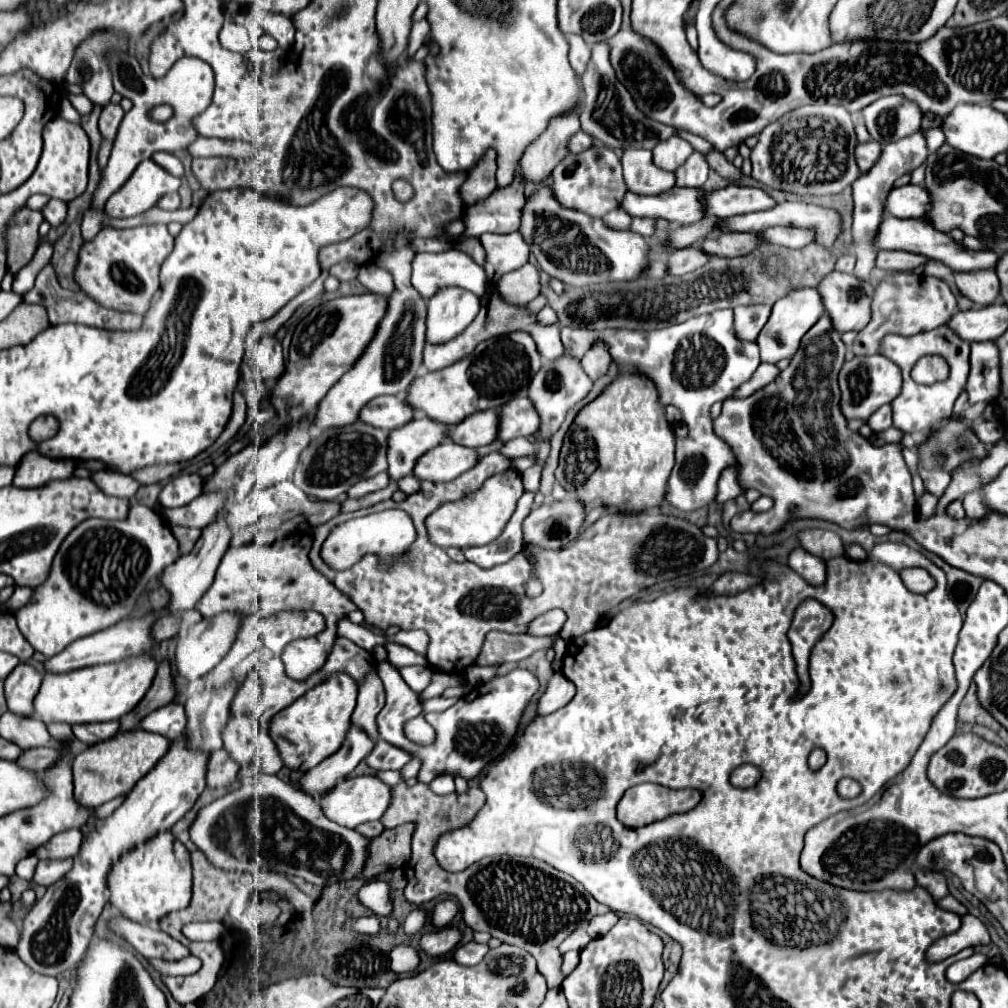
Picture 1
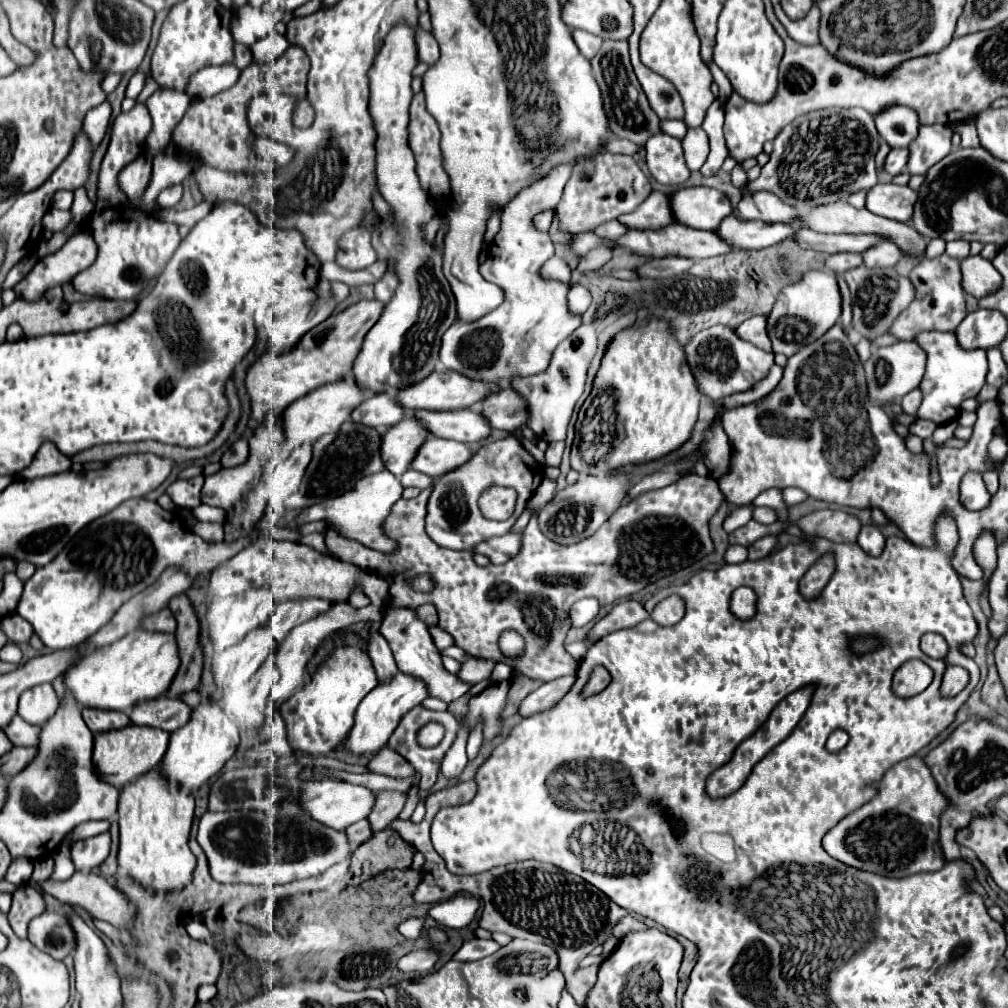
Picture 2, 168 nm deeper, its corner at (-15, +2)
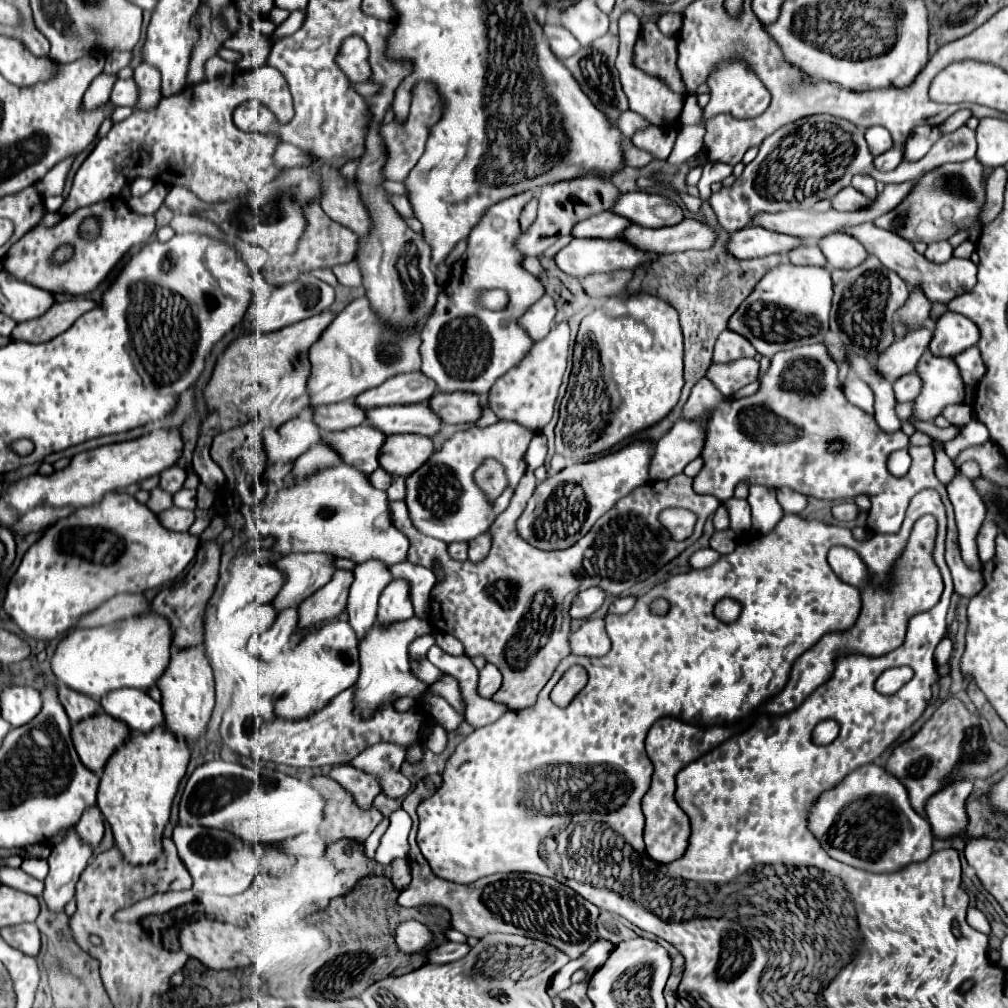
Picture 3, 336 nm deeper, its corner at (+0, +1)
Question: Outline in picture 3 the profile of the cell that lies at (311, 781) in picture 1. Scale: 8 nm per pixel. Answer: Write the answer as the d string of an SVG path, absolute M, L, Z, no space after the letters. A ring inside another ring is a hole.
M411 617L407 621L401 621L397 625L373 625L369 633L365 633L365 639L359 641L359 663L361 673L355 689L357 697L357 713L361 717L371 717L373 711L385 701L385 699L397 699L397 697L417 697L427 689L423 681L411 675L409 671L409 645L413 639L431 633L431 625L425 619Z

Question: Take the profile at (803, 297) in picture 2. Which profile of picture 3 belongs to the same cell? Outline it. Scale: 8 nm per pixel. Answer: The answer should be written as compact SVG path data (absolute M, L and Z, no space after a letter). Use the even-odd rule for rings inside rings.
M777 265L755 285L753 293L737 307L729 319L729 329L741 333L763 357L799 345L821 343L829 331L829 309L833 297L831 271L825 267Z

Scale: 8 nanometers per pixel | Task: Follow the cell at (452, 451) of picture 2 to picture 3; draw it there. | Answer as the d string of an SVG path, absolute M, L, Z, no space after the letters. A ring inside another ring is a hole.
M387 435L385 445L381 447L381 467L391 475L411 475L417 471L435 451L433 443L425 435Z

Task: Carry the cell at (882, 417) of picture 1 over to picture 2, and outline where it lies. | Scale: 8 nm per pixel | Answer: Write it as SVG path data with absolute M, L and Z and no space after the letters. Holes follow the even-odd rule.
M916 388L916 390L908 392L908 394L902 398L902 410L904 410L906 414L914 416L916 410L918 410L918 406L920 406L920 402L922 402L922 394L920 394L920 390Z

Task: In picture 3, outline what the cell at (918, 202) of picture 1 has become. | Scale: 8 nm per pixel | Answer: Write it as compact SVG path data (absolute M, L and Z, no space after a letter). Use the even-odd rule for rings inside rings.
M853 187L841 189L841 191L831 199L831 207L833 207L835 211L855 211L855 209L867 207L869 203L871 203L871 201L869 201L865 195L857 193L857 189L853 189Z

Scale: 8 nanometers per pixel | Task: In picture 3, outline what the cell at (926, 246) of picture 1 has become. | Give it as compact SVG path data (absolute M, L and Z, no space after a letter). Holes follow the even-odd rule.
M745 227L735 233L731 233L727 241L727 253L737 259L755 259L755 257L767 257L771 253L787 253L793 247L801 245L797 237L773 233L763 227Z

